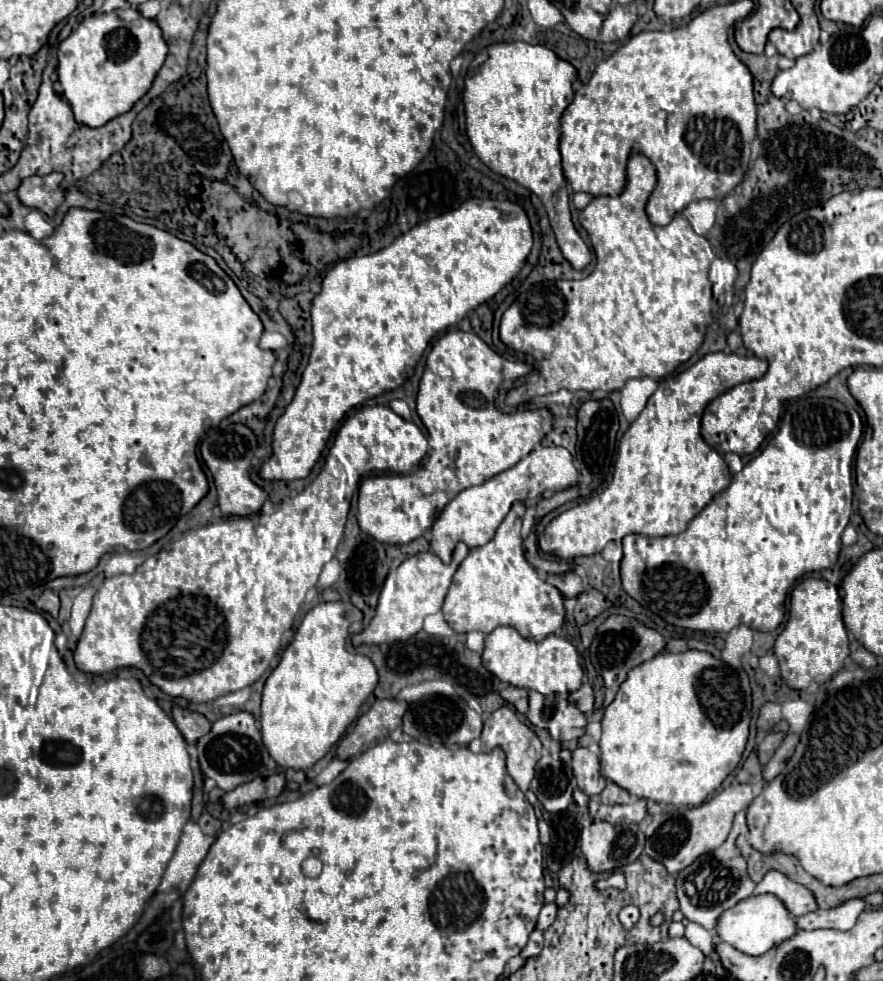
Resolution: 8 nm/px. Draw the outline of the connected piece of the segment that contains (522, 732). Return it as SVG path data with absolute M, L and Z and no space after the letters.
M508 706L498 708L486 722L484 722L484 730L482 730L482 752L490 752L494 748L502 748L506 752L506 770L508 774L514 778L514 782L518 784L518 788L522 792L526 792L530 788L530 782L534 778L534 766L540 760L540 750L542 744L536 736L536 732L532 728L528 728L524 722L518 720L516 712L510 710Z

